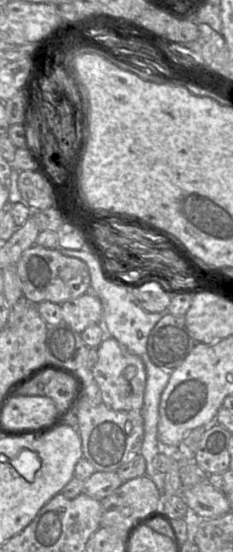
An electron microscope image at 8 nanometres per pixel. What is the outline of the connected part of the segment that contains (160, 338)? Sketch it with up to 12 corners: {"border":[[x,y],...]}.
{"border":[[167,314],[151,330],[155,365],[174,370],[197,343],[185,316]]}

